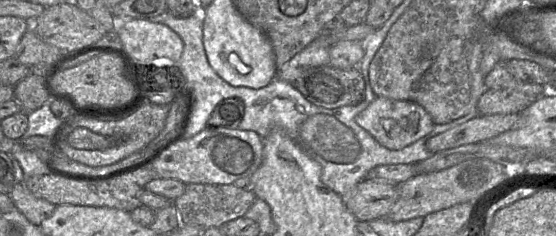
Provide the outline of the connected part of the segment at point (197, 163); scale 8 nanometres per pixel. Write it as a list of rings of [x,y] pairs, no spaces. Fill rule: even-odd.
[[[210,127],[190,138],[181,138],[171,142],[154,160],[152,167],[160,178],[176,179],[185,184],[220,184],[228,185],[240,178],[251,177],[263,161],[263,138],[255,131]]]

